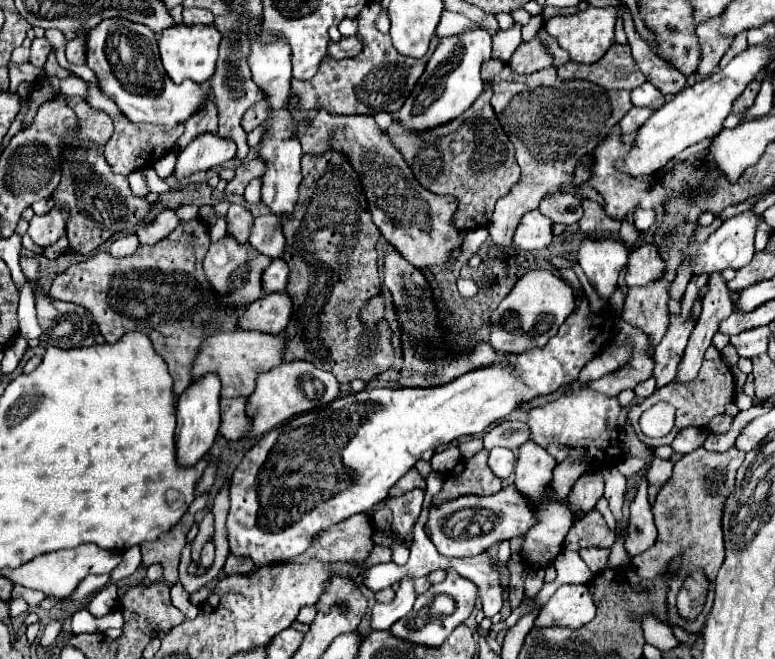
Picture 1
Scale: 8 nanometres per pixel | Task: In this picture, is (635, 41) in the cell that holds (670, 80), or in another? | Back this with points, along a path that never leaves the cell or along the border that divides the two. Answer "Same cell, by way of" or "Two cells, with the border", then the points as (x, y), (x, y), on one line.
Same cell, by way of (656, 62)

